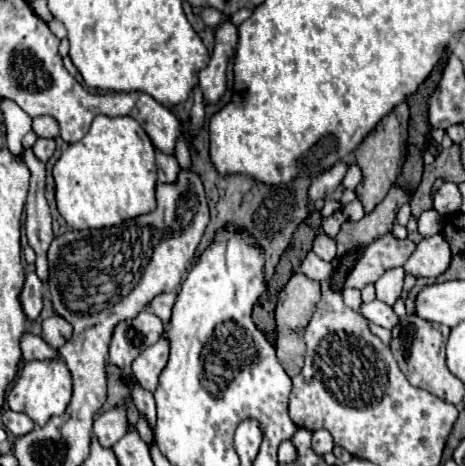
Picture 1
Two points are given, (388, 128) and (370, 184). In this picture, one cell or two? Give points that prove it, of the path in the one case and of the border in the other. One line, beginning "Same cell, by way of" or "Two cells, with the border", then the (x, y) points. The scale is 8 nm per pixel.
Same cell, by way of (378, 156)

